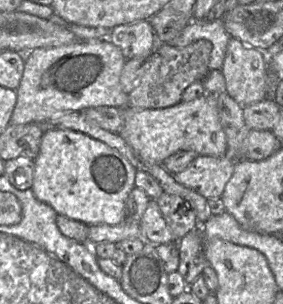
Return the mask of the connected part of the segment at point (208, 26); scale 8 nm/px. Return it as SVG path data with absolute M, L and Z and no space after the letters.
M193 19L182 29L178 36L165 44L185 47L197 40L207 40L211 43L209 71L221 70L230 38L222 19L214 21Z

